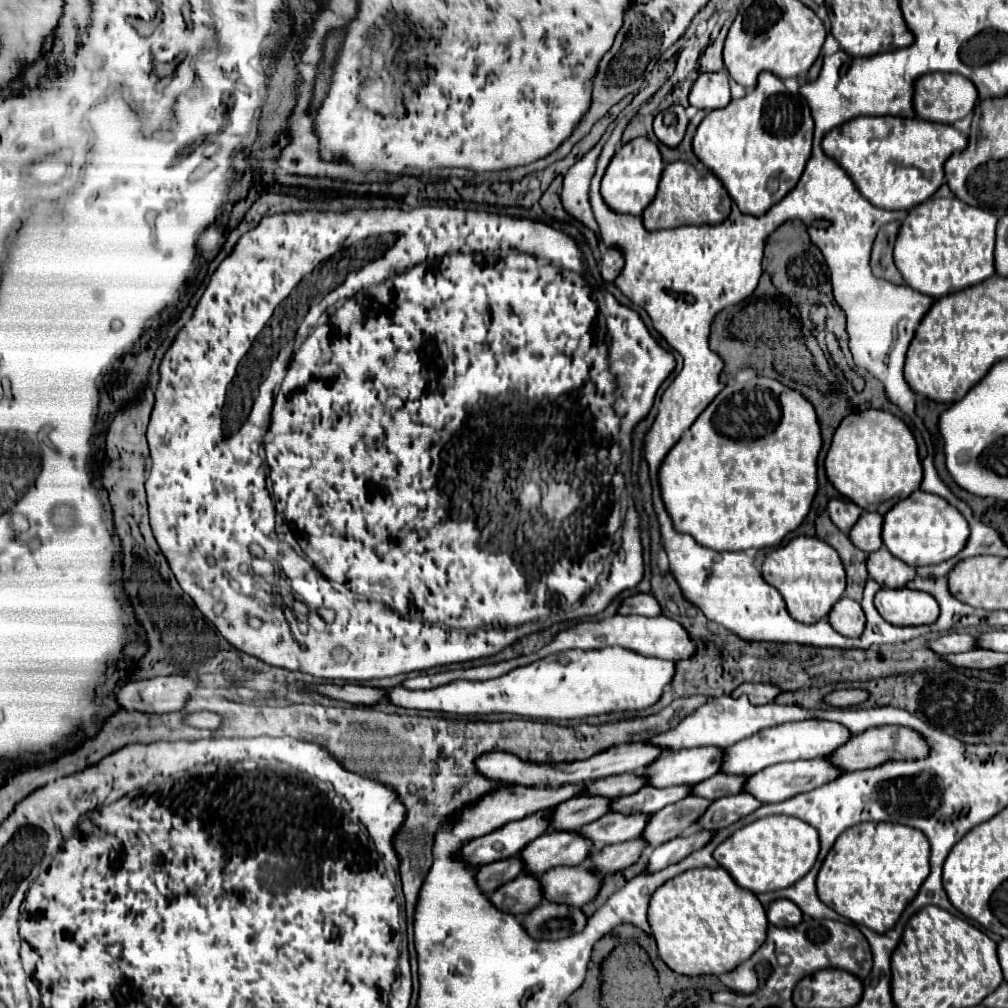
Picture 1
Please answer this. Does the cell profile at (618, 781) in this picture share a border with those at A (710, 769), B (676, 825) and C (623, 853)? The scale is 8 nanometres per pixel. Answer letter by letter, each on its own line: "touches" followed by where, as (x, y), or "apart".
A: touches (648, 778)
B: apart
C: apart

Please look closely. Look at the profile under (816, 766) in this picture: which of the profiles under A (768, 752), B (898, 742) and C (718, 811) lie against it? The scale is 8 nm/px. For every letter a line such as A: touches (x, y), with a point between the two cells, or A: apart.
A: touches (788, 761)
B: touches (836, 765)
C: touches (754, 795)

